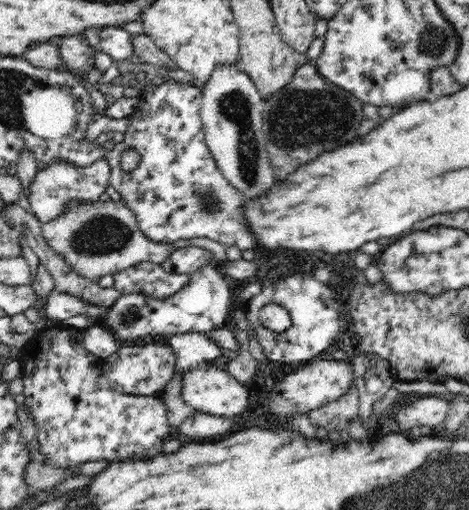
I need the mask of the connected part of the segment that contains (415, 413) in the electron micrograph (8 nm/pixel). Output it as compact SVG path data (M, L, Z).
M423 395L421 399L411 401L409 407L397 412L397 421L401 427L441 427L447 413L451 409L451 401L437 396Z

